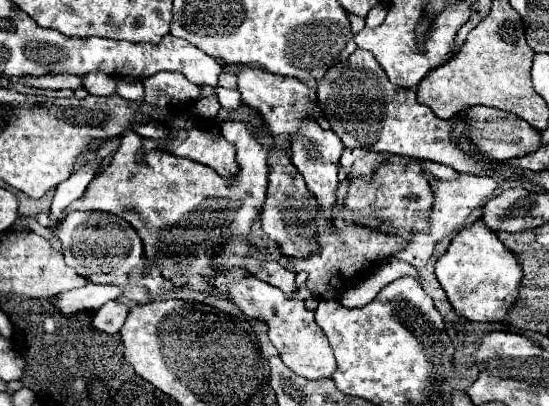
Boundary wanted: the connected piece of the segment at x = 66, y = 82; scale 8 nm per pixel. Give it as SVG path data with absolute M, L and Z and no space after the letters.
M46 75L46 77L22 77L22 83L34 89L78 89L82 85L80 77L74 75Z

